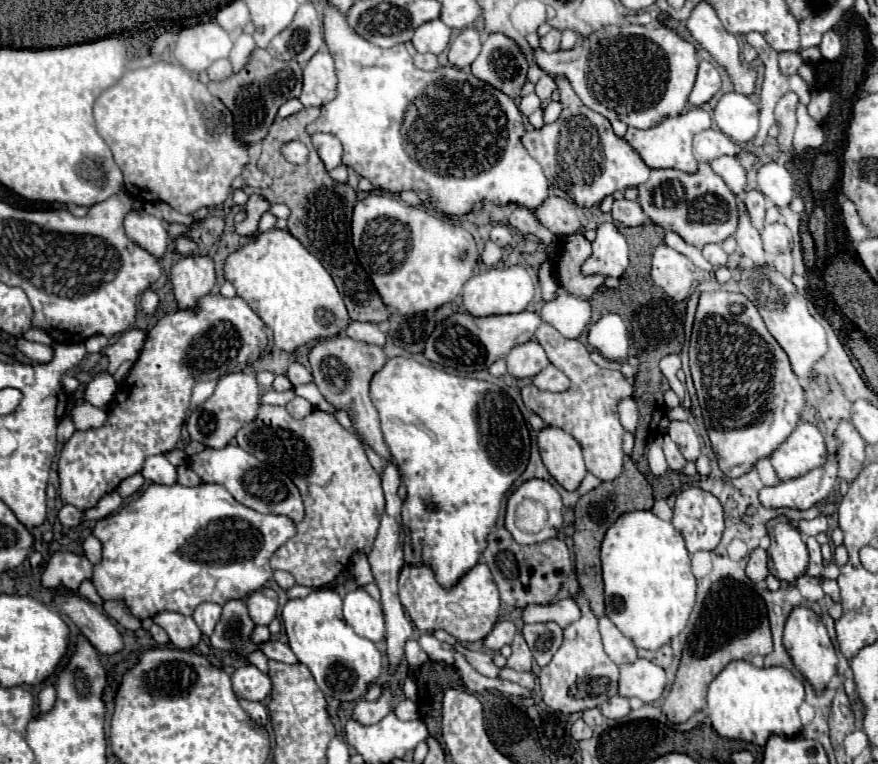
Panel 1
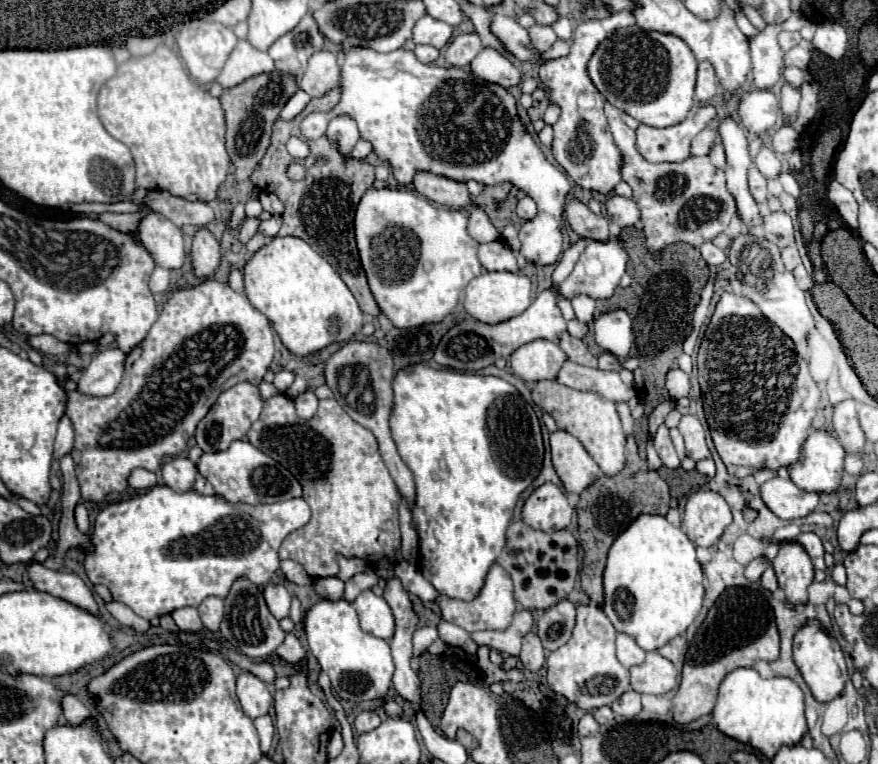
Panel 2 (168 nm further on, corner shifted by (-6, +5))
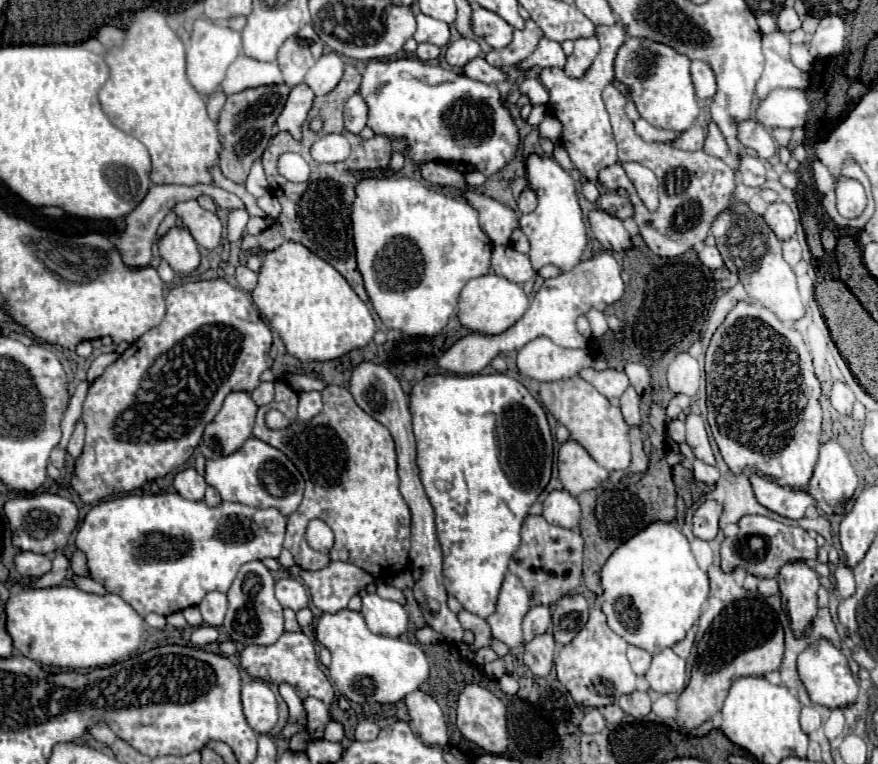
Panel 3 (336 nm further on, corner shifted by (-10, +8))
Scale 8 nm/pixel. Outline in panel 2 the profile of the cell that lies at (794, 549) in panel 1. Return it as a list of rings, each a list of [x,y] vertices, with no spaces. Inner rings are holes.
[[[790,541],[782,543],[778,549],[778,555],[772,561],[772,567],[776,571],[780,589],[784,591],[786,599],[790,603],[806,603],[808,601],[808,585],[814,579],[814,567],[800,543]]]

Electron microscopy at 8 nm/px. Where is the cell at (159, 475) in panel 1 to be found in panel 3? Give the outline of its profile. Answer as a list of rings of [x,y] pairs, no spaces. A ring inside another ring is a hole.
[[[186,468],[176,474],[174,488],[186,500],[202,500],[204,492],[206,492],[206,482],[194,468]]]

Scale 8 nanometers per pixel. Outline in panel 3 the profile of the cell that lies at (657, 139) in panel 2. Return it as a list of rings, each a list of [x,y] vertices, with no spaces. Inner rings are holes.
[[[638,118],[638,120],[634,122],[634,128],[636,128],[636,132],[640,134],[640,138],[644,138],[646,142],[670,142],[670,140],[674,140],[674,138],[678,136],[676,132],[668,132],[668,130],[654,128],[654,126],[650,126],[646,120],[642,120],[642,118]]]

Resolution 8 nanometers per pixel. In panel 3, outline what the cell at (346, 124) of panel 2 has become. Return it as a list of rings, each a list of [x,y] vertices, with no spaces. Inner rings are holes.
[[[354,94],[344,106],[346,130],[360,134],[360,130],[366,126],[366,120],[368,120],[368,106],[364,104],[364,98],[360,94]]]

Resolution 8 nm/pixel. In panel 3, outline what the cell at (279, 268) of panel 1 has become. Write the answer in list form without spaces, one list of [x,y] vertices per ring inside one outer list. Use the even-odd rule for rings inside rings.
[[[284,242],[280,248],[264,254],[258,284],[252,290],[252,300],[260,308],[260,312],[268,318],[272,328],[280,334],[286,350],[300,362],[326,362],[340,358],[350,350],[364,348],[376,334],[376,324],[370,310],[350,288],[344,276],[336,272],[328,262],[312,254],[306,246],[296,242]]]

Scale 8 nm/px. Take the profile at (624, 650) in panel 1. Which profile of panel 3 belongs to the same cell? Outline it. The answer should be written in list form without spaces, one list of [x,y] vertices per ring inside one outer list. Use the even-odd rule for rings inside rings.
[[[628,646],[628,660],[630,660],[630,664],[632,664],[632,670],[634,670],[638,676],[644,676],[646,670],[650,668],[652,654],[648,654],[648,652],[642,650],[642,648]]]

